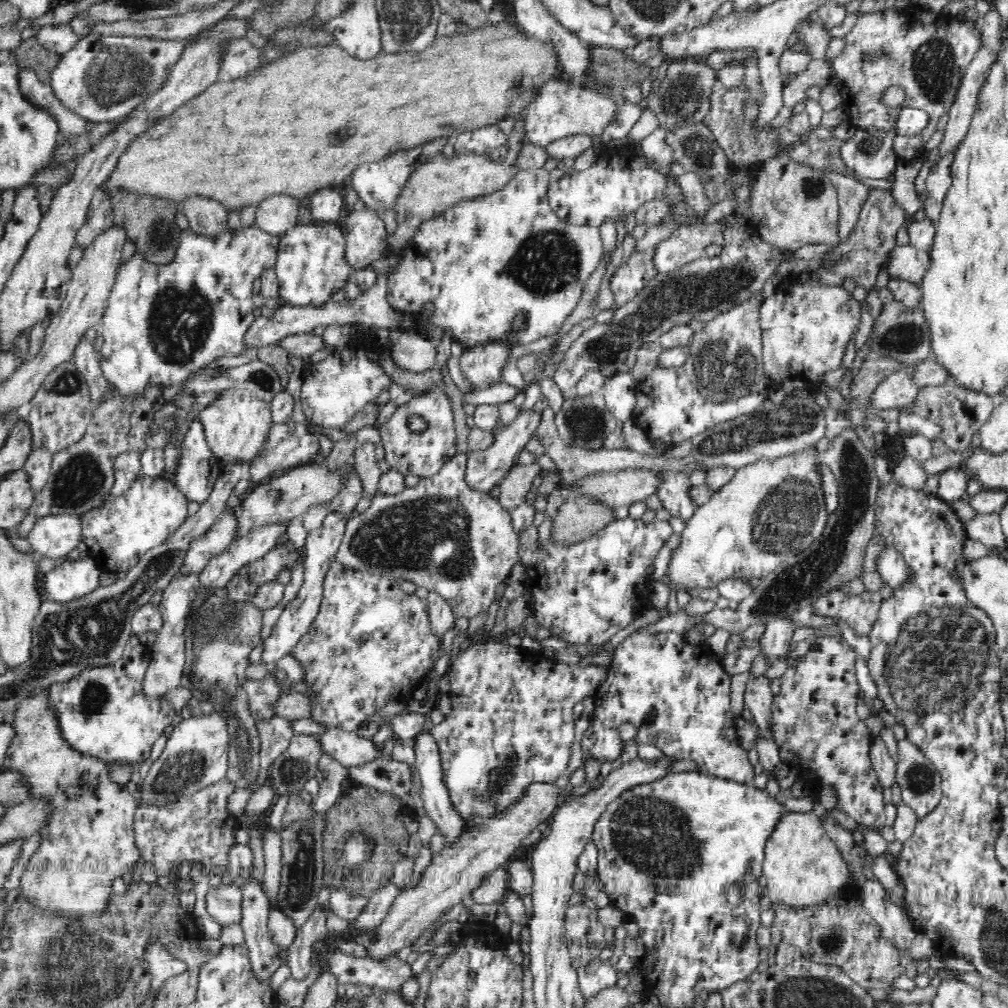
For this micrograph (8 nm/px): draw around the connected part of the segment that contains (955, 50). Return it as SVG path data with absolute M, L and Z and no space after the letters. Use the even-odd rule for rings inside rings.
M872 10L859 17L854 27L843 37L845 42L842 52L834 58L830 68L833 70L833 77L838 81L840 94L843 96L841 104L845 107L848 116L848 122L856 128L876 127L886 133L893 133L893 147L900 158L912 160L914 157L921 155L924 144L935 132L936 124L940 116L944 116L950 110L957 92L964 86L966 74L982 48L982 31L978 23L968 21L966 18L959 16L945 16L936 14L932 10L920 12L916 16L903 16L901 13L888 10ZM876 47L888 50L888 56L880 58L877 62L862 62L860 60L861 52L864 49ZM892 86L902 88L905 94L905 101L899 107L919 108L928 115L925 127L912 136L906 136L898 133L898 113L892 106L886 104L884 96ZM884 110L889 110L890 119L878 118L878 112L884 114Z

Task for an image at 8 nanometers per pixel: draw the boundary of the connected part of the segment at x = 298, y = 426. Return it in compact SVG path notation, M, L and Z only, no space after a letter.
M293 419L275 423L265 445L265 459L251 467L252 485L262 483L266 477L274 476L274 470L289 469L304 464L319 455L319 434L309 433L307 427Z

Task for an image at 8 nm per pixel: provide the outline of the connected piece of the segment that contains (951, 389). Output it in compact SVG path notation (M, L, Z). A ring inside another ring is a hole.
M954 379L944 386L930 386L921 388L916 396L915 413L942 426L941 438L956 451L964 451L977 430L990 418L995 405L995 396L984 391L970 389L956 384Z

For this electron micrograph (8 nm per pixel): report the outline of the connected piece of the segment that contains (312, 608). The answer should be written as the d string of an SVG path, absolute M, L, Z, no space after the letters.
M330 512L326 515L318 530L314 530L314 532L308 534L306 538L306 553L308 553L308 558L304 562L303 584L298 590L296 597L285 606L279 619L273 626L271 635L262 641L264 648L261 658L262 662L266 665L273 667L275 662L282 660L286 654L292 653L298 641L312 626L321 603L326 574L328 574L330 565L334 562L336 551L340 546L341 538L345 531L345 522L346 518L342 514Z

